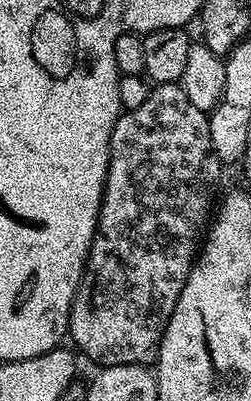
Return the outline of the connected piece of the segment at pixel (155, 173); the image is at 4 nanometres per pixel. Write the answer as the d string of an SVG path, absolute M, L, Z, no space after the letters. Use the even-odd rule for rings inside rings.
M160 83L149 88L151 91L147 93L146 100L143 103L138 103L134 108L123 110L122 114L118 116L116 125L112 129L112 141L110 142L110 164L108 165L108 173L106 174L106 188L102 190L102 208L98 214L98 227L94 230L94 240L90 246L90 256L86 259L86 270L82 273L82 283L78 287L77 293L74 295L74 304L70 310L70 330L68 332L69 338L74 338L73 346L77 348L79 352L83 351L92 362L98 363L102 367L111 367L112 365L136 365L141 363L143 365L150 365L158 358L158 346L160 341L164 337L166 332L166 326L168 321L172 317L172 313L176 309L176 301L180 301L180 293L184 289L184 285L188 281L188 273L194 268L194 260L200 251L200 244L204 239L204 232L208 227L208 220L212 215L212 208L215 206L214 194L218 191L218 182L222 179L222 171L224 171L224 165L216 157L216 153L212 149L212 133L210 132L210 117L209 114L200 109L196 109L196 105L192 105L192 101L188 101L188 93L184 93L184 89L178 83Z

